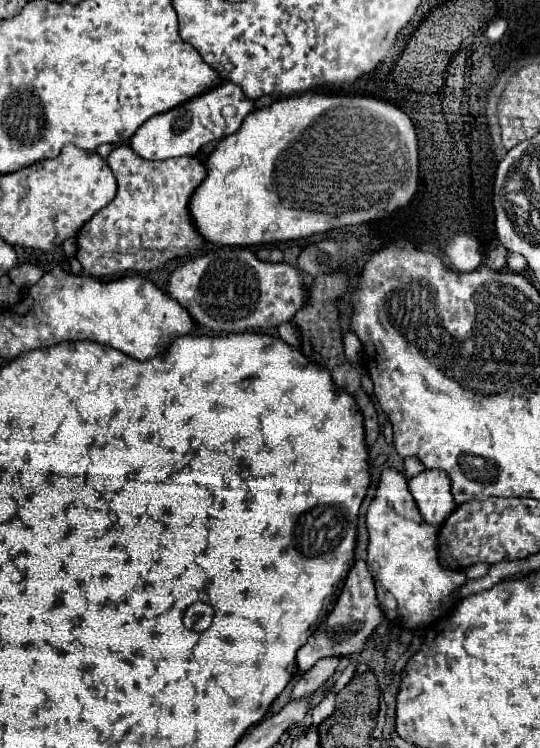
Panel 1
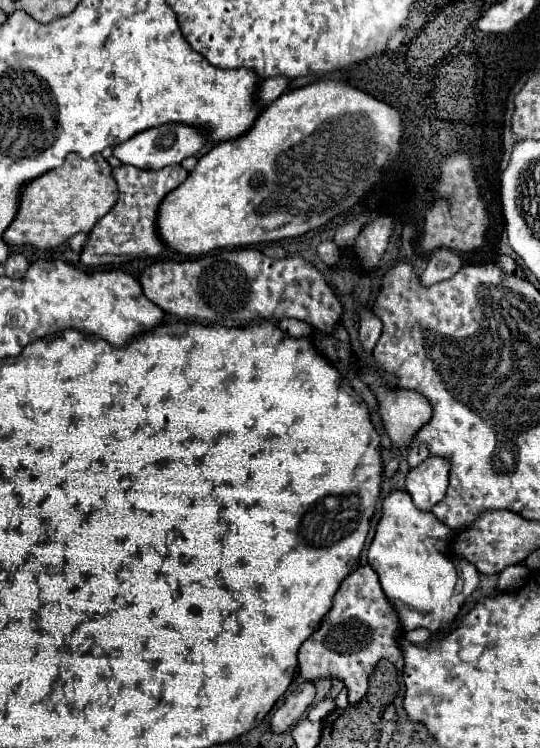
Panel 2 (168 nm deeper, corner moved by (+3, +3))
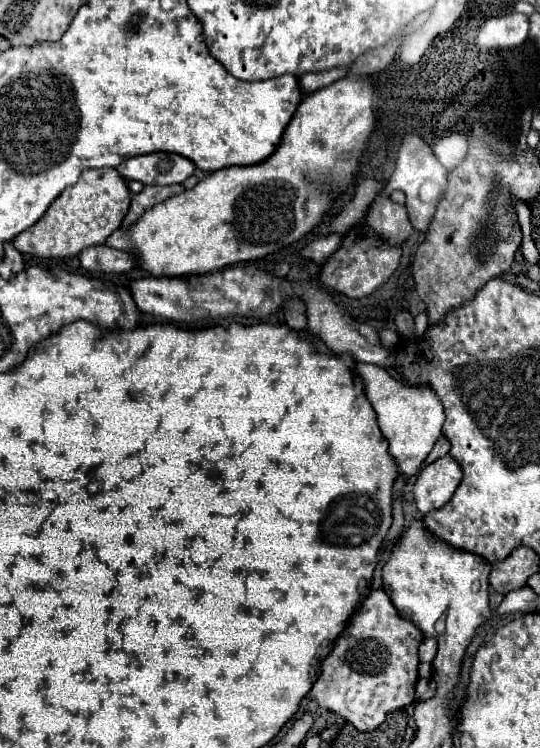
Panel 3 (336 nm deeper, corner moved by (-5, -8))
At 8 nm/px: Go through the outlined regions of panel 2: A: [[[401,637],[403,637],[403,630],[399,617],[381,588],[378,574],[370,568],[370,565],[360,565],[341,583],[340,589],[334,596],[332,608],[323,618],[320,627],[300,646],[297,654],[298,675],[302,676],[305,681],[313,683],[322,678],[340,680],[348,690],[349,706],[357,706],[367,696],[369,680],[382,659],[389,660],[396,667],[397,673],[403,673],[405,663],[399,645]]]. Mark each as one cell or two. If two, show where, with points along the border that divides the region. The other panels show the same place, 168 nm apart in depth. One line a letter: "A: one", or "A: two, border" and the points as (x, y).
A: one

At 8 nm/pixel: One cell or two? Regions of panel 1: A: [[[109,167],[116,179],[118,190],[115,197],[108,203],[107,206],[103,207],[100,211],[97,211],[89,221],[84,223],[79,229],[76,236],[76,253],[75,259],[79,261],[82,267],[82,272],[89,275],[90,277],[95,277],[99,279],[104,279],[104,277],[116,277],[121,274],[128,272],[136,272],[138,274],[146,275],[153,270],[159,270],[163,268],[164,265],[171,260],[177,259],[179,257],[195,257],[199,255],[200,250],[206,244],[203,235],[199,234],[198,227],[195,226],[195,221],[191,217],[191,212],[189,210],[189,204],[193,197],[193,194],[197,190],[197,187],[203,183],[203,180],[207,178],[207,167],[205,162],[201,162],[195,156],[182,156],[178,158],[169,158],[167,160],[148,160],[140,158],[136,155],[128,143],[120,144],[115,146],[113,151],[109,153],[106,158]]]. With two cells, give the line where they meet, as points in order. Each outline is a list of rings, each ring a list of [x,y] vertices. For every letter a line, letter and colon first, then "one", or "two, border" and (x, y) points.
A: one

